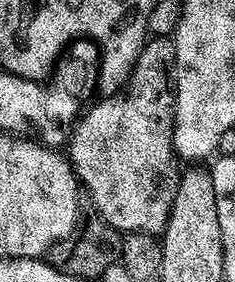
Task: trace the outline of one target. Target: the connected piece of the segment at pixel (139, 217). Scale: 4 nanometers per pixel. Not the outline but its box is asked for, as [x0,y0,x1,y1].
[66,36,182,235]

